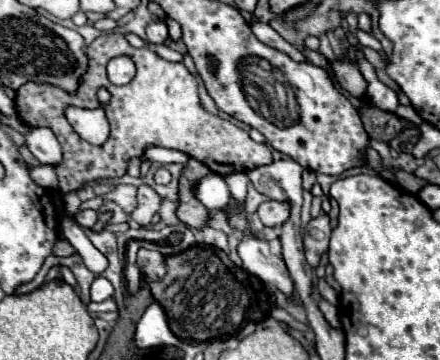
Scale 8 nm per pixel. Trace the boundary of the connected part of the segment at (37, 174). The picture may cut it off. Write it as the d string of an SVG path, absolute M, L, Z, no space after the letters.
M39 164L39 166L27 166L27 168L29 168L29 174L35 184L39 184L41 188L47 188L47 190L57 190L57 176L51 166Z

